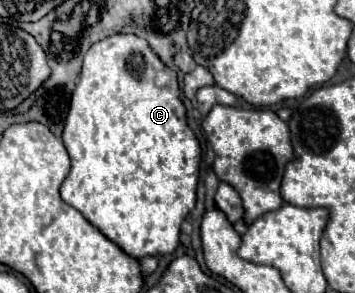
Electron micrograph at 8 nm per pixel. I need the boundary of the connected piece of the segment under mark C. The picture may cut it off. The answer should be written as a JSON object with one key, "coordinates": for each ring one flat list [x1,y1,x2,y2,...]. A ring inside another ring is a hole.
{"coordinates":[[117,33,97,41,85,53,81,79,71,95,65,119,63,143,71,157,71,171,61,185,61,199,65,203,79,209,87,221,135,259,175,251,181,223,195,207,201,149,187,125,185,105,179,99,177,73,159,61,143,37],[161,69,171,75,171,83,165,87,155,85,155,73]]}

